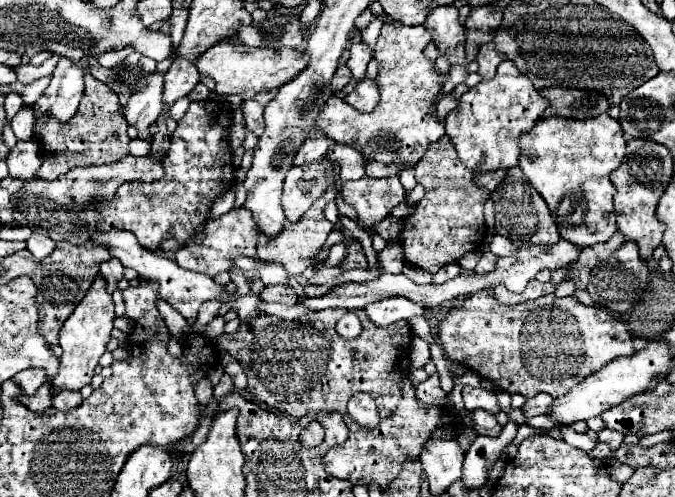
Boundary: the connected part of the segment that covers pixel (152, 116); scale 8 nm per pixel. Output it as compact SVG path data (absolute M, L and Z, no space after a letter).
M131 67L127 71L127 77L121 77L125 85L133 87L135 93L129 97L127 109L125 109L125 119L127 123L133 123L139 131L137 139L143 139L147 143L153 141L153 135L149 127L157 121L163 105L161 105L161 81L163 73L149 73L143 75L139 81L135 81L137 67Z

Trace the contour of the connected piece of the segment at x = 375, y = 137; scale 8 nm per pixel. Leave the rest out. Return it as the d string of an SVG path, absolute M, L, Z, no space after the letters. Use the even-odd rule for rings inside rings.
M397 21L385 23L377 37L377 45L375 45L375 59L377 59L379 67L385 67L379 71L379 75L375 79L375 83L379 87L379 97L381 97L377 107L371 113L361 113L361 111L353 109L351 105L347 105L343 99L331 95L325 101L325 107L319 111L319 115L313 123L313 129L307 133L307 139L327 137L327 139L333 139L335 143L345 143L345 145L357 149L365 161L379 161L383 165L399 165L401 169L415 167L421 161L421 157L425 155L427 147L445 135L445 125L437 119L435 113L431 113L431 107L437 101L437 95L441 93L441 89L447 81L447 75L441 75L435 67L435 61L431 61L423 55L423 49L427 47L429 41L431 41L431 35L427 33L427 29L423 25L407 27ZM427 123L429 123L429 133L421 133Z

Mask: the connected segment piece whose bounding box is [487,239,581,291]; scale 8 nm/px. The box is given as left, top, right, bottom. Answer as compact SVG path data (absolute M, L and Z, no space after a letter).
M559 239L559 243L545 247L545 245L529 245L519 247L511 257L497 257L495 269L487 273L491 285L503 283L509 291L523 291L525 285L535 279L537 271L541 269L559 269L575 261L581 247Z

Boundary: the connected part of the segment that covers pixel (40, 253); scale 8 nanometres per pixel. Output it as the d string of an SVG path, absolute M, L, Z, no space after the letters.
M33 233L27 241L27 249L37 257L37 259L43 259L47 255L53 253L55 249L55 241L43 233Z

